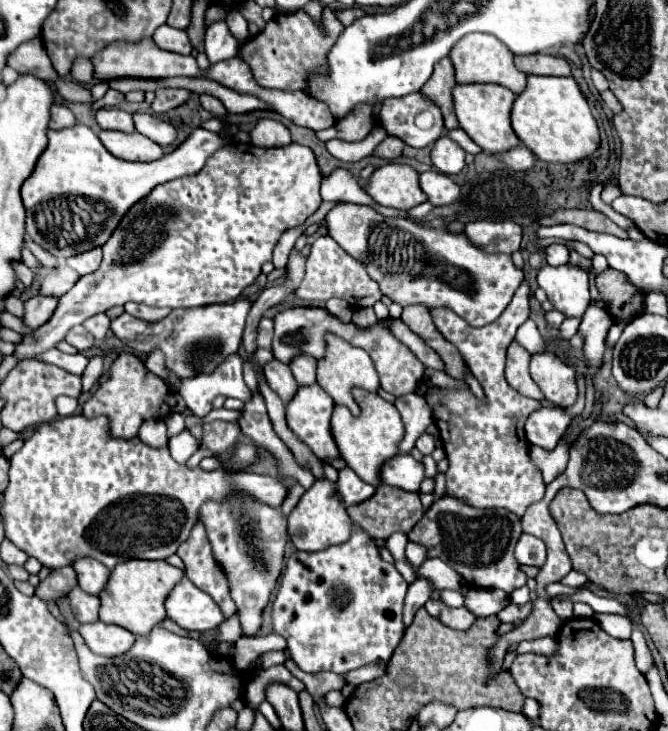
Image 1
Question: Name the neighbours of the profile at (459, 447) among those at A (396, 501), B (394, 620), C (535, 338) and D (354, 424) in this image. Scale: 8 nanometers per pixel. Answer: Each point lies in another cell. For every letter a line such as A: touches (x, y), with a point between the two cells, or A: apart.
A: apart
B: apart
C: touches (519, 327)
D: apart

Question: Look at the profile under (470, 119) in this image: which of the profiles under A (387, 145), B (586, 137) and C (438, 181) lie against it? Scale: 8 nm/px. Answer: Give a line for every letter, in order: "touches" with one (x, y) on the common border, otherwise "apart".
A: apart
B: touches (511, 121)
C: apart

